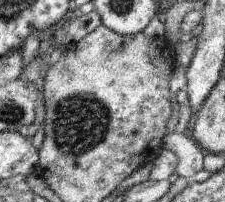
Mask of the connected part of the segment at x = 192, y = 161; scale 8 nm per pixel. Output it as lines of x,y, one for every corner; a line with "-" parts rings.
167,128
166,134
161,139
161,147
173,152
177,157
177,163
173,173
186,180
194,179
195,173
202,169
202,157
204,152
196,145
192,138
187,138
182,132

